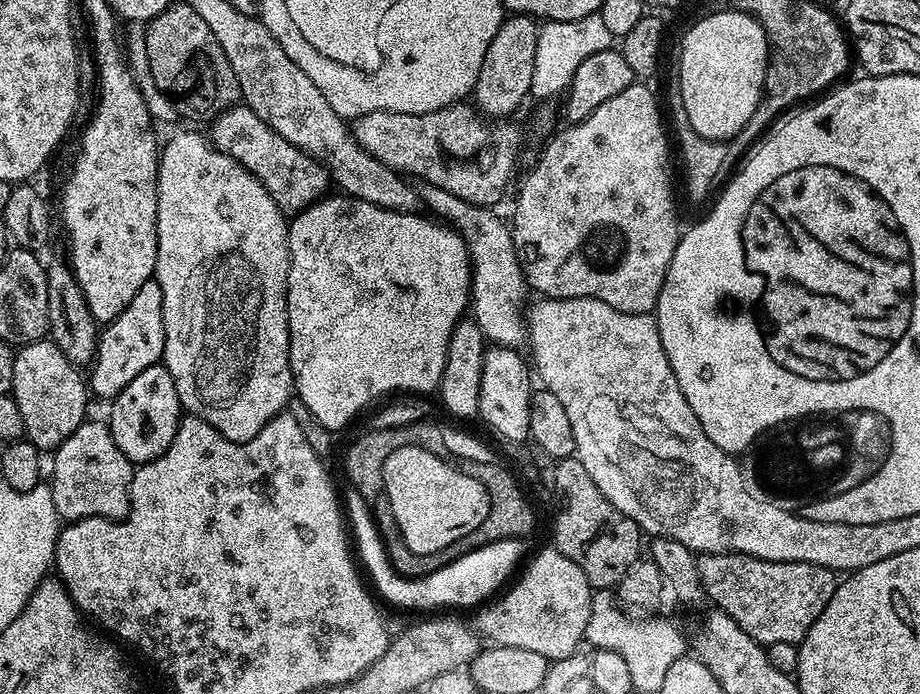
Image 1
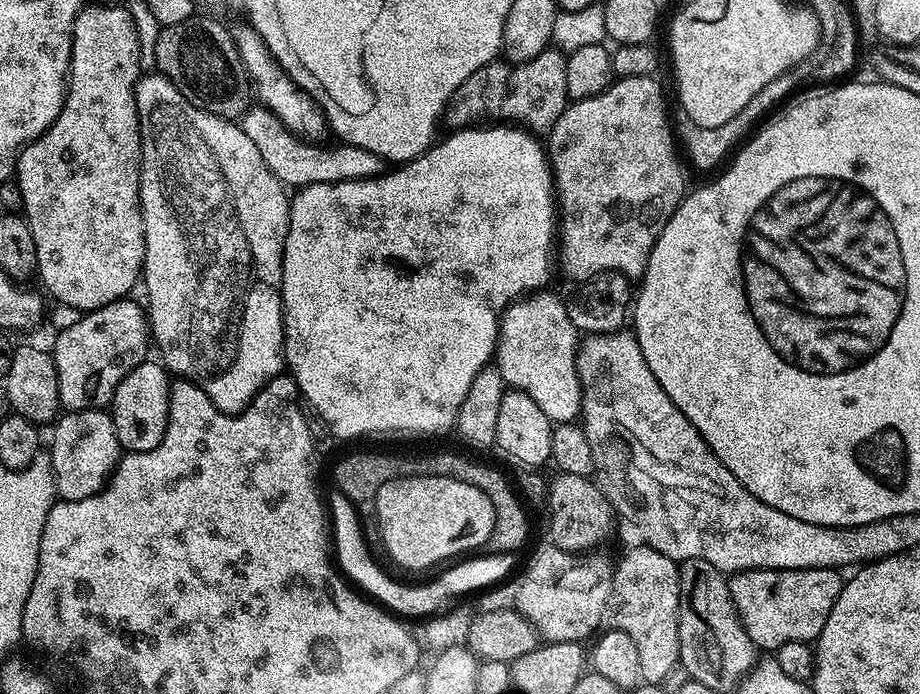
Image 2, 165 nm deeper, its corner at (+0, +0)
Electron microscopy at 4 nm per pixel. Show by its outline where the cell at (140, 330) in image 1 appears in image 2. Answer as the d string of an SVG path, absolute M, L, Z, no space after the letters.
M125 298L123 300L115 300L110 302L106 306L102 306L98 310L93 312L85 312L79 318L73 322L69 328L64 328L60 332L60 337L56 340L56 348L51 349L52 361L56 364L56 369L58 370L58 386L60 387L60 407L61 409L67 410L69 412L85 412L88 408L98 408L101 410L107 409L112 402L112 395L114 390L118 386L118 382L122 382L122 378L126 378L126 374L130 374L130 370L134 370L140 364L144 363L145 360L149 359L150 352L148 352L148 344L150 348L150 325L148 323L148 318L143 307L140 308L138 305L132 301L132 298Z

